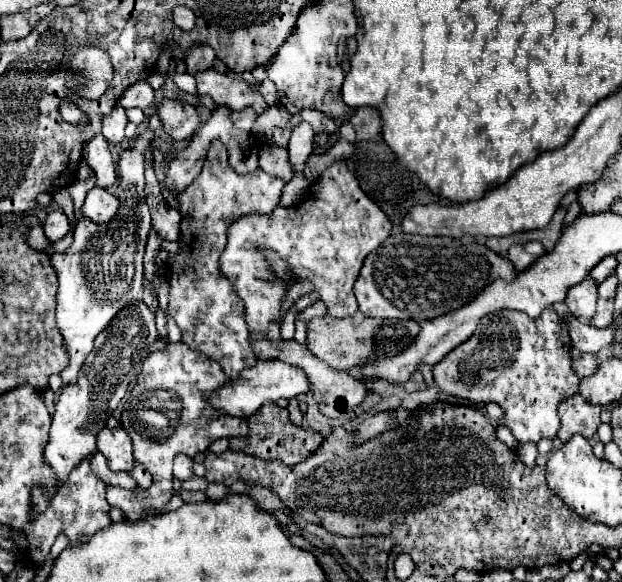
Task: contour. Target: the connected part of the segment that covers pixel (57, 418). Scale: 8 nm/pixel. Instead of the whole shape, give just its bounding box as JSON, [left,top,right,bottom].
[43,300,155,482]

